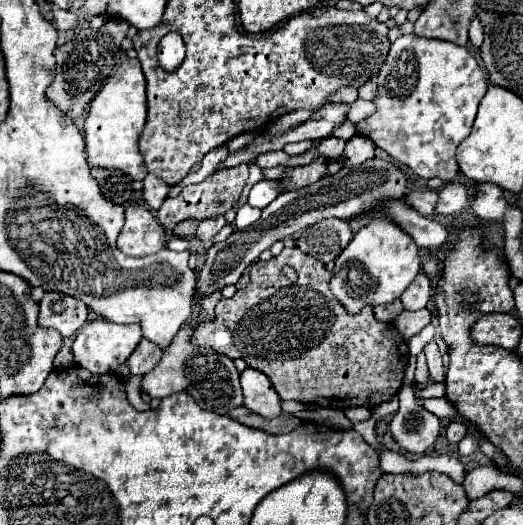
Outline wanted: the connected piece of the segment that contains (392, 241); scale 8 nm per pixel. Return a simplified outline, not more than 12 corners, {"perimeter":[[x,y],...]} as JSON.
{"perimeter":[[372,217],[334,259],[330,291],[350,315],[396,301],[420,249]]}

